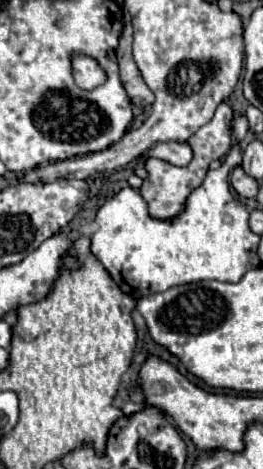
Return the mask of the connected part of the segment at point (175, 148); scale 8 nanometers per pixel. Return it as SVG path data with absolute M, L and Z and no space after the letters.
M169 141L169 143L159 143L159 145L151 147L149 151L145 151L145 155L147 157L159 157L163 161L169 161L173 165L183 167L183 165L187 165L191 161L193 151L191 151L191 147L187 143Z

